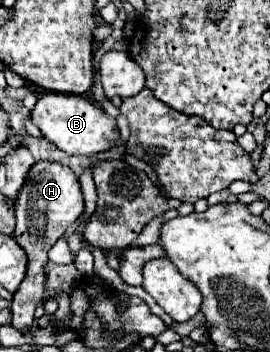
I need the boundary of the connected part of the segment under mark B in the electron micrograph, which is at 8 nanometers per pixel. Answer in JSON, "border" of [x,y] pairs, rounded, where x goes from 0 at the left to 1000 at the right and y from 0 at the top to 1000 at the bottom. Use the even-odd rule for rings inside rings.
{"border":[[[163,261],[126,313],[111,318],[111,341],[148,364],[170,398],[185,398],[207,420],[222,420],[244,438],[348,438],[385,432],[422,415],[422,403],[444,392],[444,375],[430,364],[430,341],[407,335],[385,313],[348,301],[326,278],[281,273],[281,267],[215,267],[215,261]]]}

